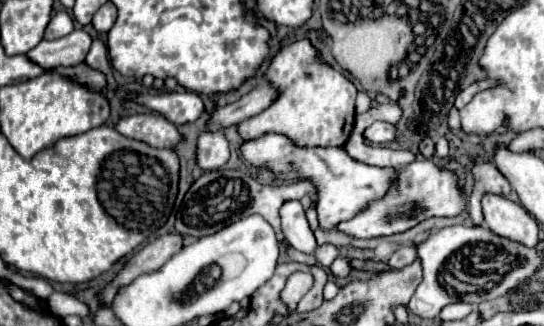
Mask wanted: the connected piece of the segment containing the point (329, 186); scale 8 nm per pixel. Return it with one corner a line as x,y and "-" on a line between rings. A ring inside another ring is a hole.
264,135
254,141
246,141
242,145
242,155
246,161
254,165
264,165
270,171
278,173
282,179
288,177
306,177
312,179
318,185
318,223
322,231
330,231
336,227
336,223
350,219
358,211
362,211
368,201
378,199
388,191
390,179
394,177
394,169
378,169
368,167
358,161
354,161
344,149
324,149
324,147
312,147
312,149
298,149
292,145
290,139
284,139
284,135

